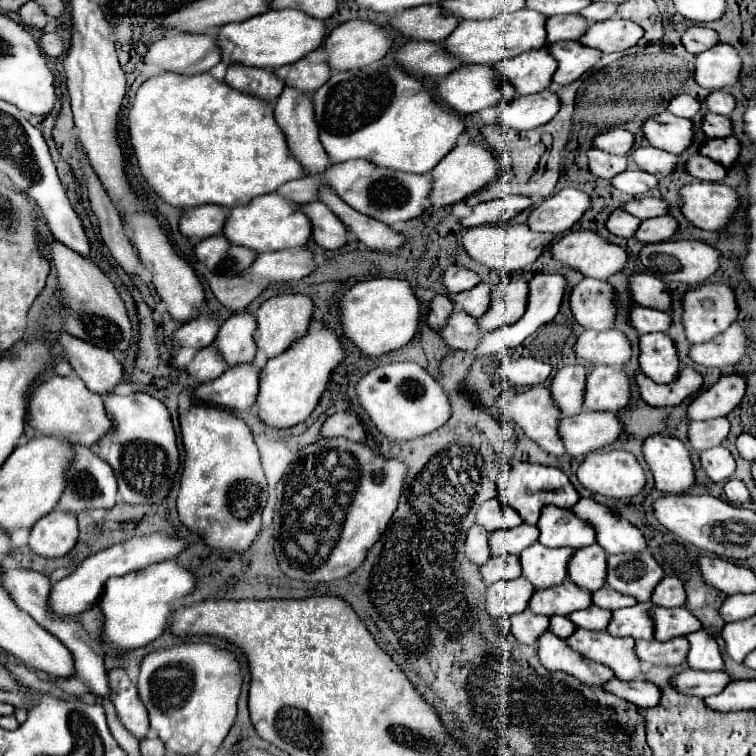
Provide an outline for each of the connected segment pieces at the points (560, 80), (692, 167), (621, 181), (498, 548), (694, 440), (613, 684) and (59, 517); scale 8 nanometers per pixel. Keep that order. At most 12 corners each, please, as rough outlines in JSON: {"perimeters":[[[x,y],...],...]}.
{"perimeters":[[[578,42],[546,46],[558,62],[554,82],[578,80],[602,56]],[[694,156],[688,170],[694,178],[720,182],[726,178],[722,164]],[[628,168],[612,186],[630,196],[658,188],[654,174]],[[520,524],[490,536],[496,556],[520,554],[538,540],[538,526]],[[726,416],[690,422],[690,444],[698,452],[720,446],[730,432]],[[614,678],[604,690],[634,702],[640,708],[654,708],[662,696],[648,680],[622,682]],[[52,510],[30,530],[30,548],[66,556],[78,540],[70,512]]]}

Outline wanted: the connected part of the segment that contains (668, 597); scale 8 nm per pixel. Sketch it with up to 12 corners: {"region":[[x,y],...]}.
{"region":[[664,576],[652,598],[656,606],[678,608],[686,602],[684,584]]}

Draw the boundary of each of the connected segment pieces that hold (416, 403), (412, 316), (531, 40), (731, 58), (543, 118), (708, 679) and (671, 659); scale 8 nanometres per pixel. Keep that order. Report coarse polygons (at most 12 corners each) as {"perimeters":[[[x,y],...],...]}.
{"perimeters":[[[416,362],[386,364],[356,384],[390,440],[450,418],[444,388]],[[374,278],[340,302],[368,356],[406,346],[422,308],[408,280]],[[522,8],[462,20],[442,42],[464,64],[500,64],[546,44],[546,20]],[[718,44],[696,56],[696,82],[722,90],[738,82],[740,54]],[[554,90],[500,104],[504,128],[530,130],[558,114]],[[686,670],[674,682],[688,696],[706,698],[722,692],[732,676]],[[686,638],[638,640],[636,654],[651,668],[682,666]]]}

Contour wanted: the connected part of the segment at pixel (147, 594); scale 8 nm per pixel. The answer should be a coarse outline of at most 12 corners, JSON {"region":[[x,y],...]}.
{"region":[[174,560],[106,582],[104,640],[142,648],[196,574]]}

